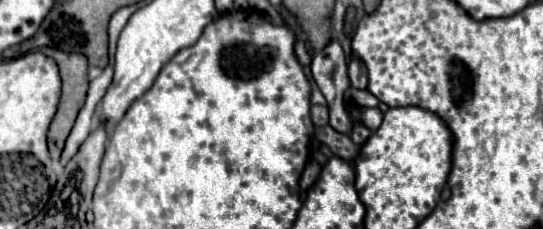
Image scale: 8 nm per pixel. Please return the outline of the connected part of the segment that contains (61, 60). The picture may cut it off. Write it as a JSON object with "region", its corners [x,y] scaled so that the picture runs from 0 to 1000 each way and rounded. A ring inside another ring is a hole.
{"region":[[[79,210],[76,227],[105,271],[112,358],[116,358],[109,472],[105,472],[105,498],[94,533],[90,594],[87,594],[94,690],[109,690],[120,603],[131,576],[131,550],[142,515],[142,489],[153,463],[153,428],[157,428],[157,402],[164,376],[160,253],[153,236],[123,236],[123,227],[112,227],[101,210]]]}

